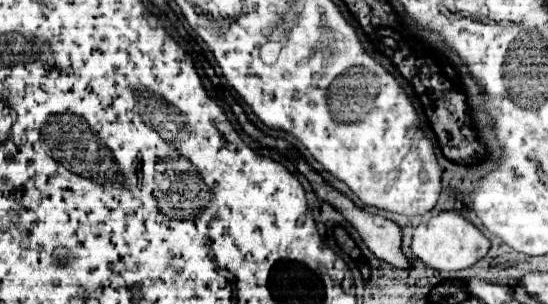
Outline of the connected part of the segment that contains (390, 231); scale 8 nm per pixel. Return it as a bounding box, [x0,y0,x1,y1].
[310,168,410,268]

